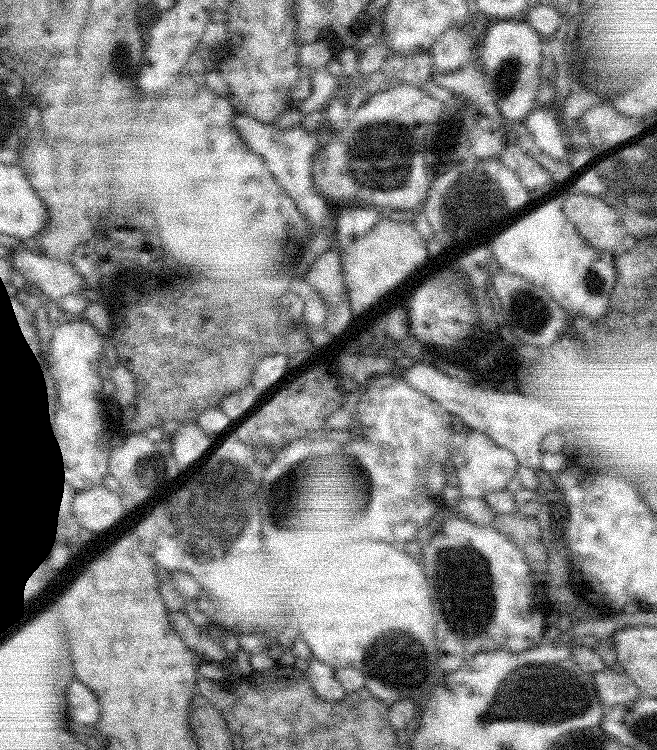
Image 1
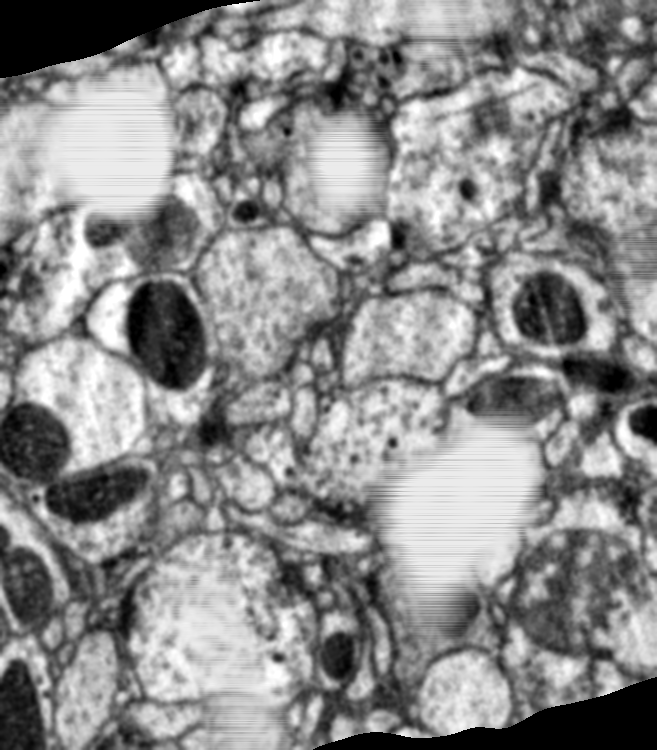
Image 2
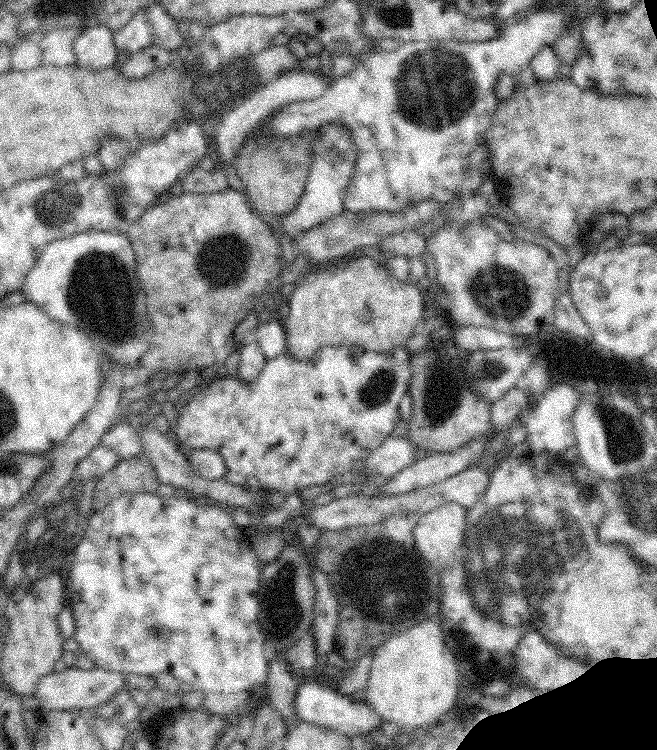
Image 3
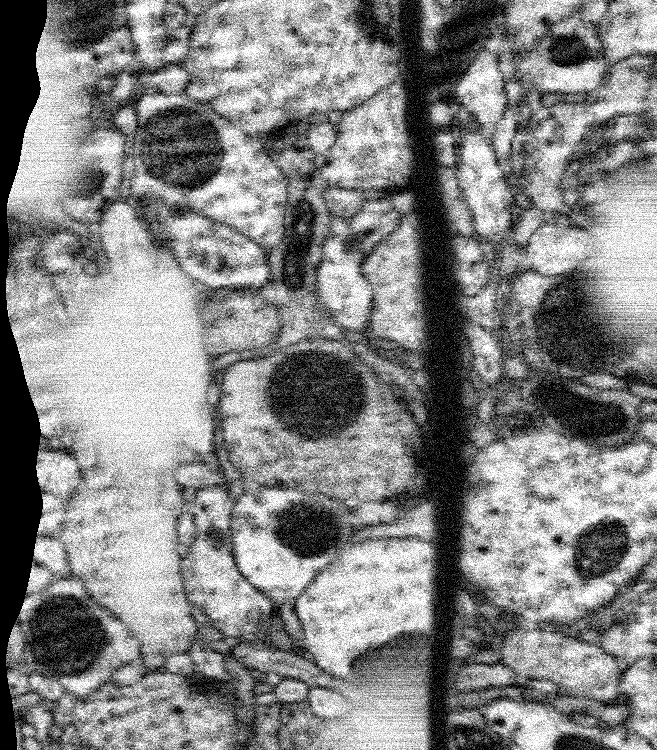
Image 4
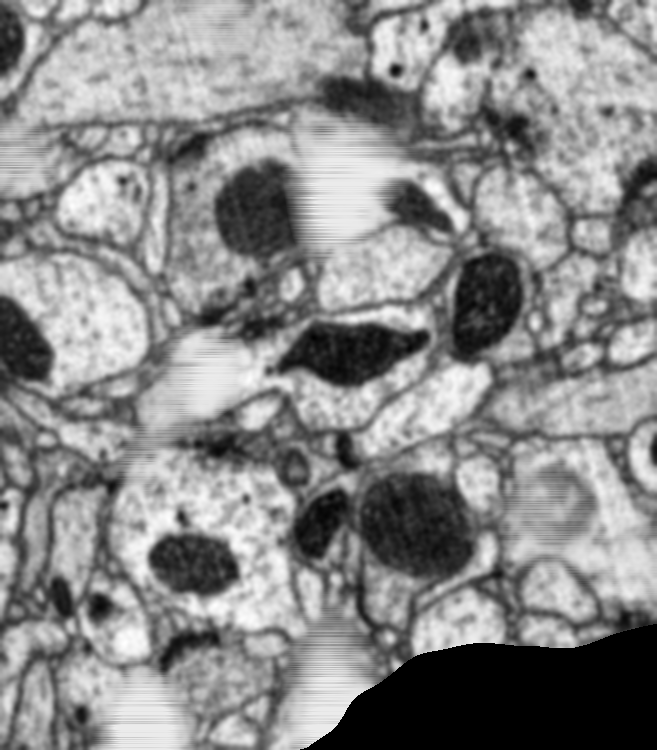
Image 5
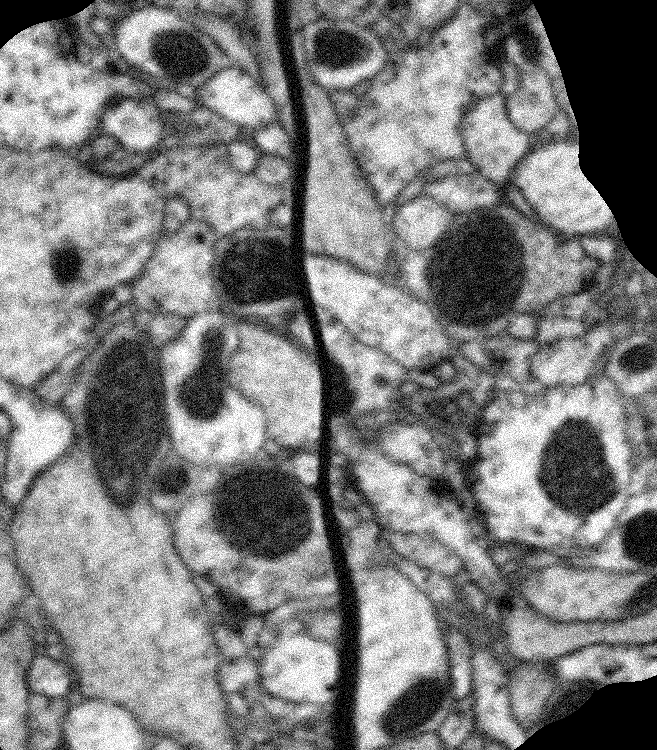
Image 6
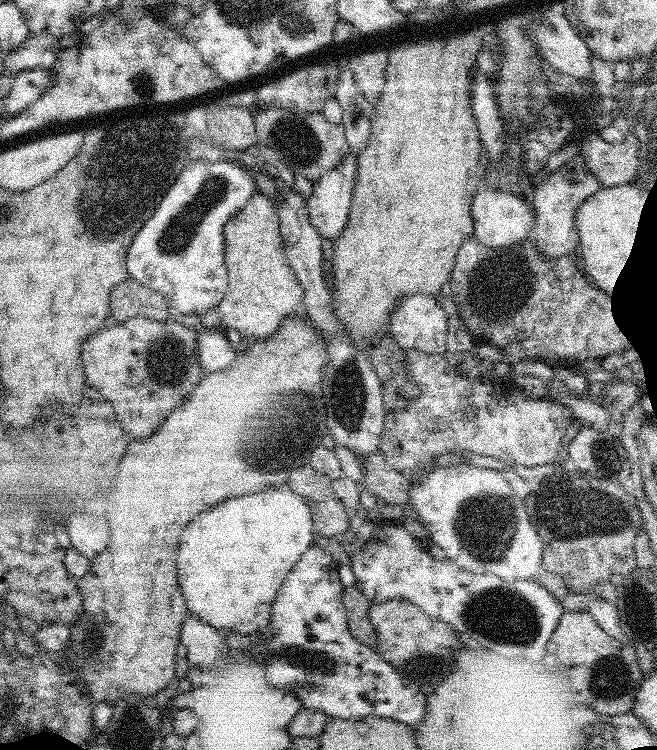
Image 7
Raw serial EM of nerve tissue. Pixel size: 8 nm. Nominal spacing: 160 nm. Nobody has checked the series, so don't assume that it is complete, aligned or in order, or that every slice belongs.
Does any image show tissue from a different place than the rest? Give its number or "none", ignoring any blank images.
none

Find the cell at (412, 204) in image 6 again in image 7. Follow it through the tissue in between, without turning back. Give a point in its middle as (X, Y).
(500, 218)

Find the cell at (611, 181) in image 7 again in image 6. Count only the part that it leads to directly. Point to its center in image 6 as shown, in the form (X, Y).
(531, 107)

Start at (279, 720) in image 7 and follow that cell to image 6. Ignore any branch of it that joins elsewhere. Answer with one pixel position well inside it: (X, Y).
(495, 721)

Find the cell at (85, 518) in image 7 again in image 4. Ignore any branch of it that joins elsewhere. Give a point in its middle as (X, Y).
(284, 537)

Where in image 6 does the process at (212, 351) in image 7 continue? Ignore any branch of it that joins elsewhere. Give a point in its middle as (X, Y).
(311, 469)

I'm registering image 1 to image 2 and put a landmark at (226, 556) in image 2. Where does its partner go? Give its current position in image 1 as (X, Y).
(547, 501)

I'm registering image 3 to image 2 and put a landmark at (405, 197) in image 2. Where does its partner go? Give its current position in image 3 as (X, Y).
(359, 171)

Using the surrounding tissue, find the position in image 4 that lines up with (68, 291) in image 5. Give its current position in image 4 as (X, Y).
(351, 608)

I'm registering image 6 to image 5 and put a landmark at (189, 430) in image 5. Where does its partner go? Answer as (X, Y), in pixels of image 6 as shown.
(459, 509)

